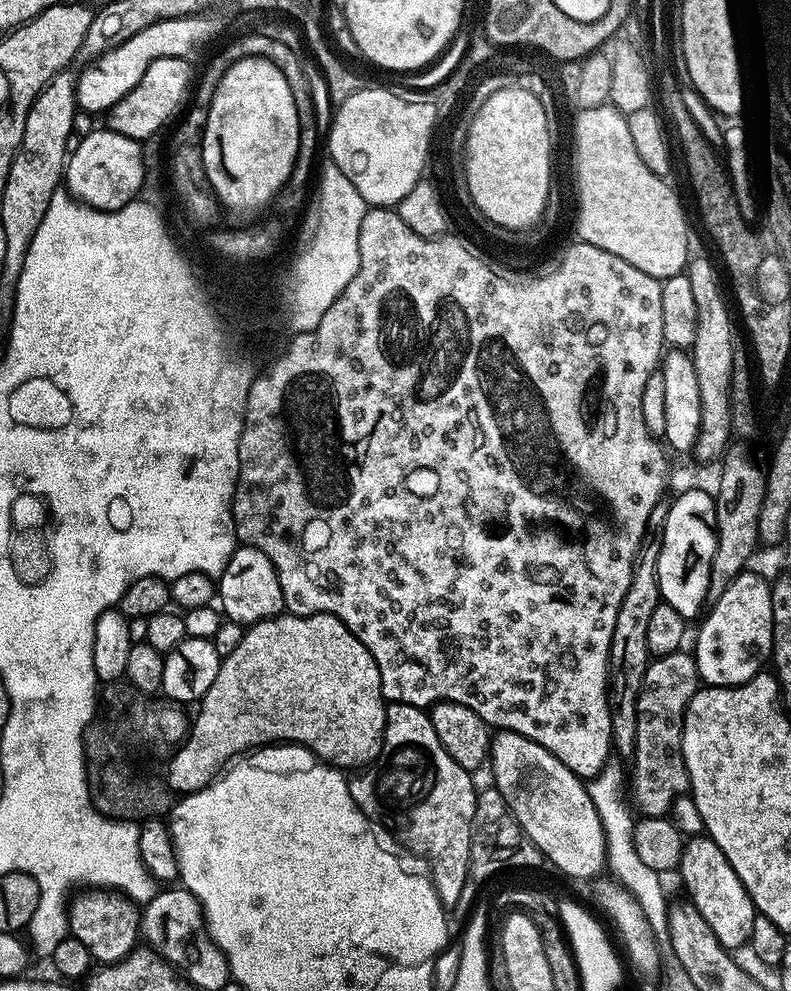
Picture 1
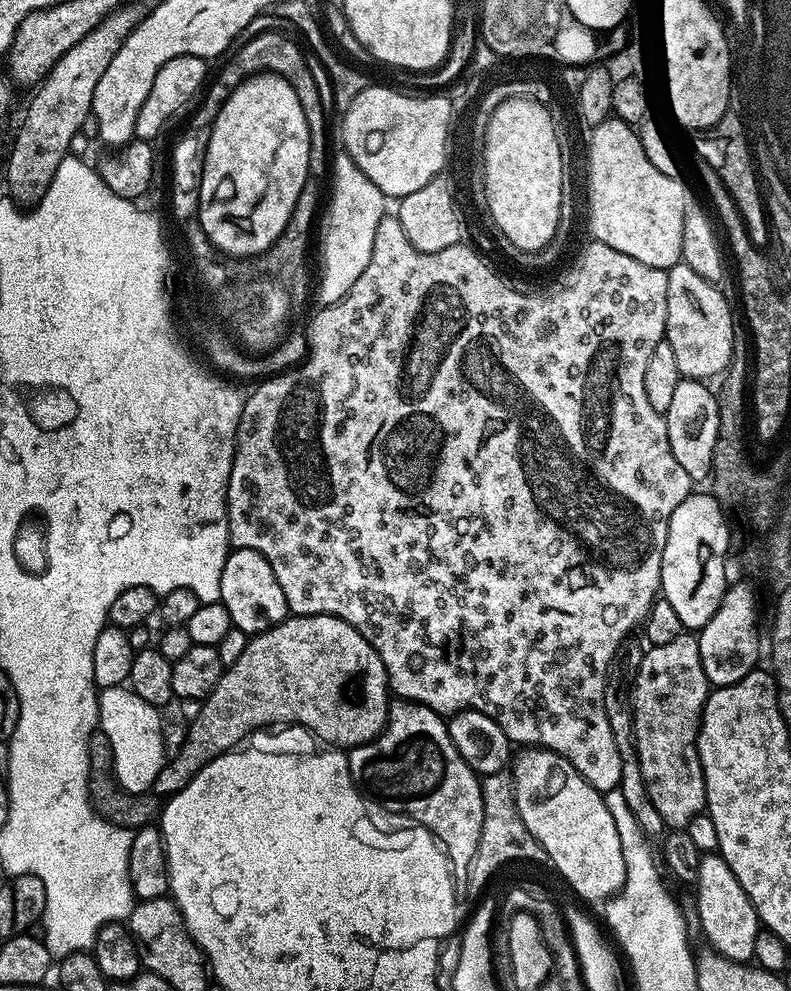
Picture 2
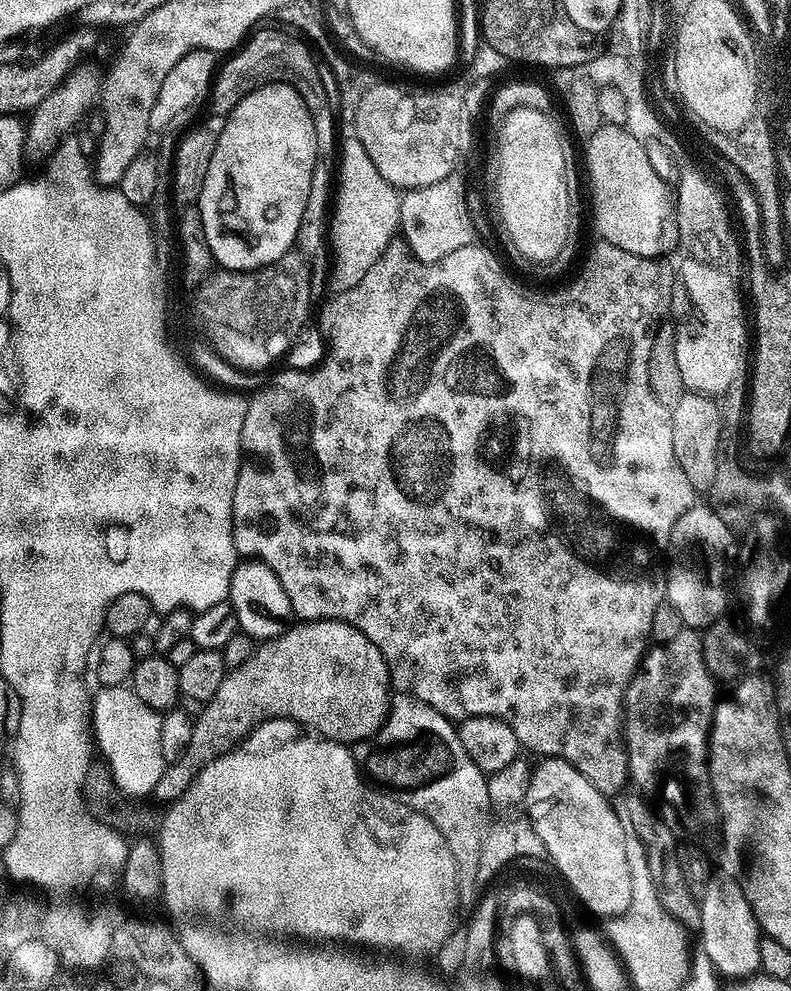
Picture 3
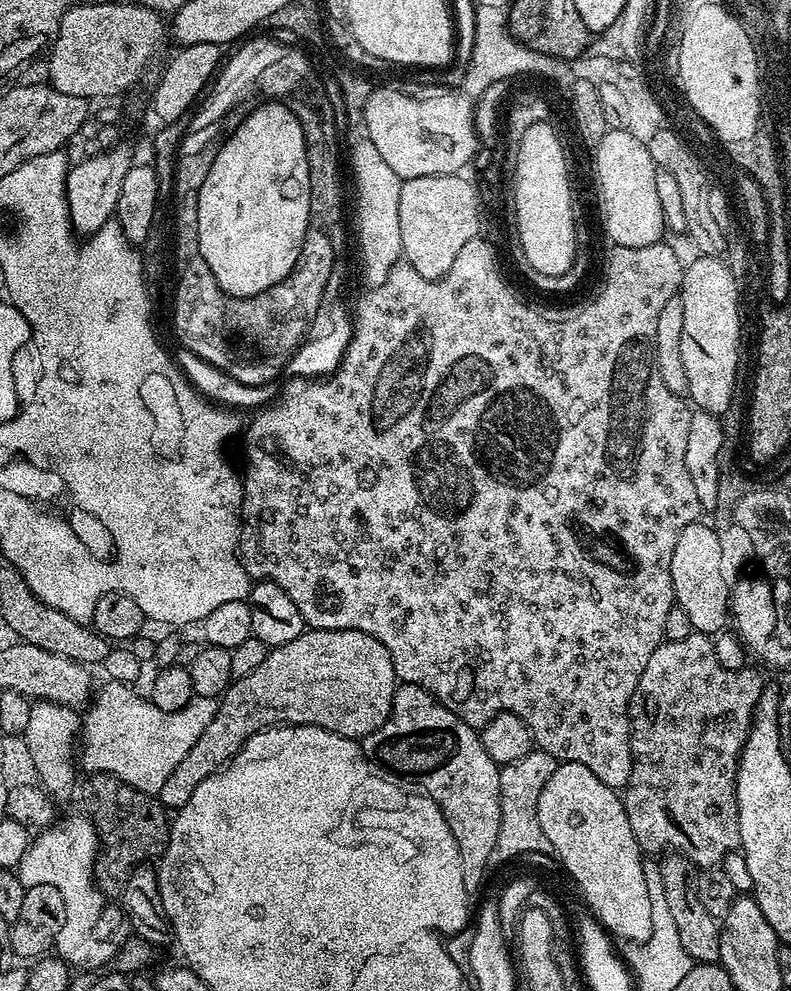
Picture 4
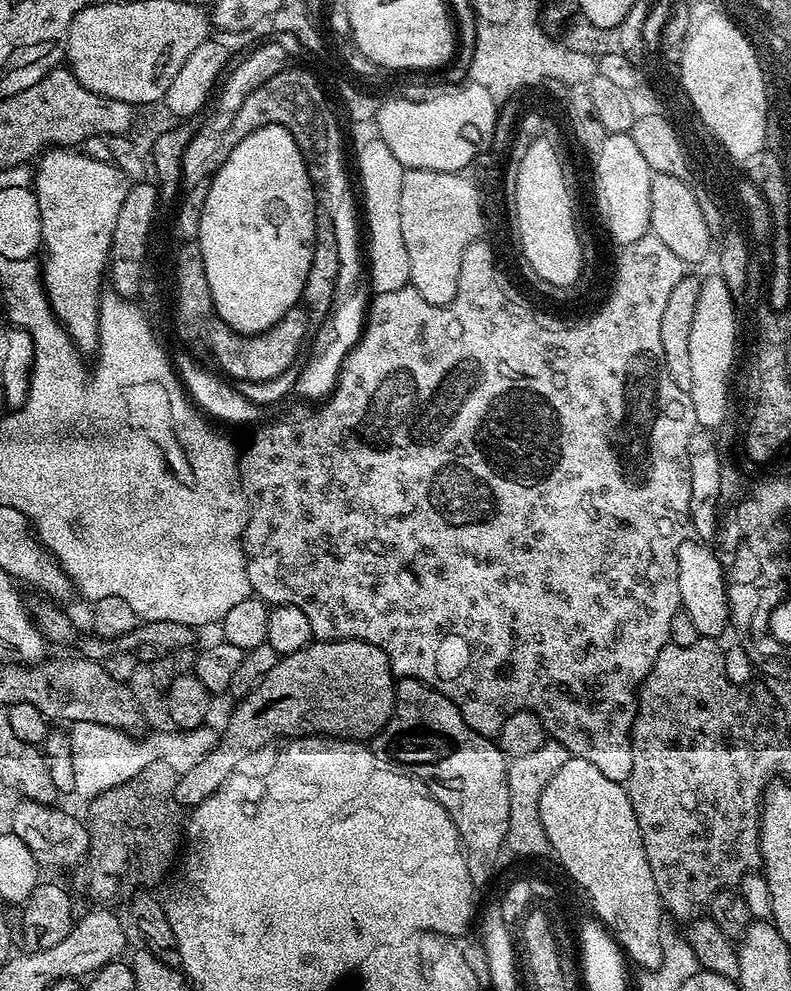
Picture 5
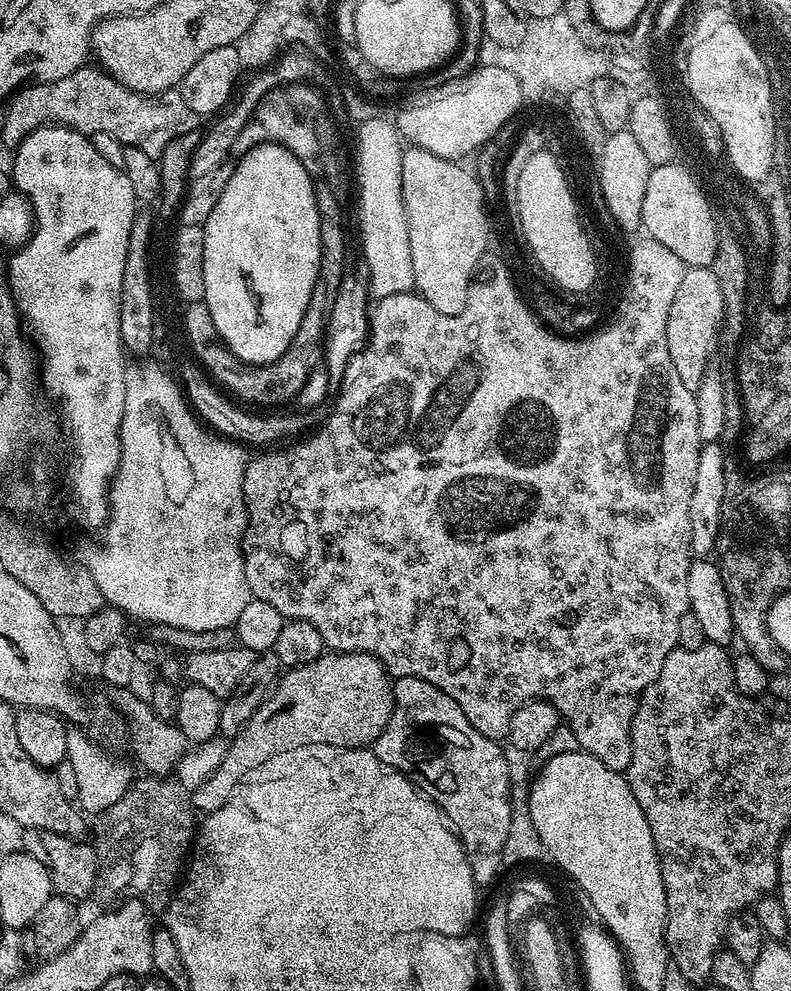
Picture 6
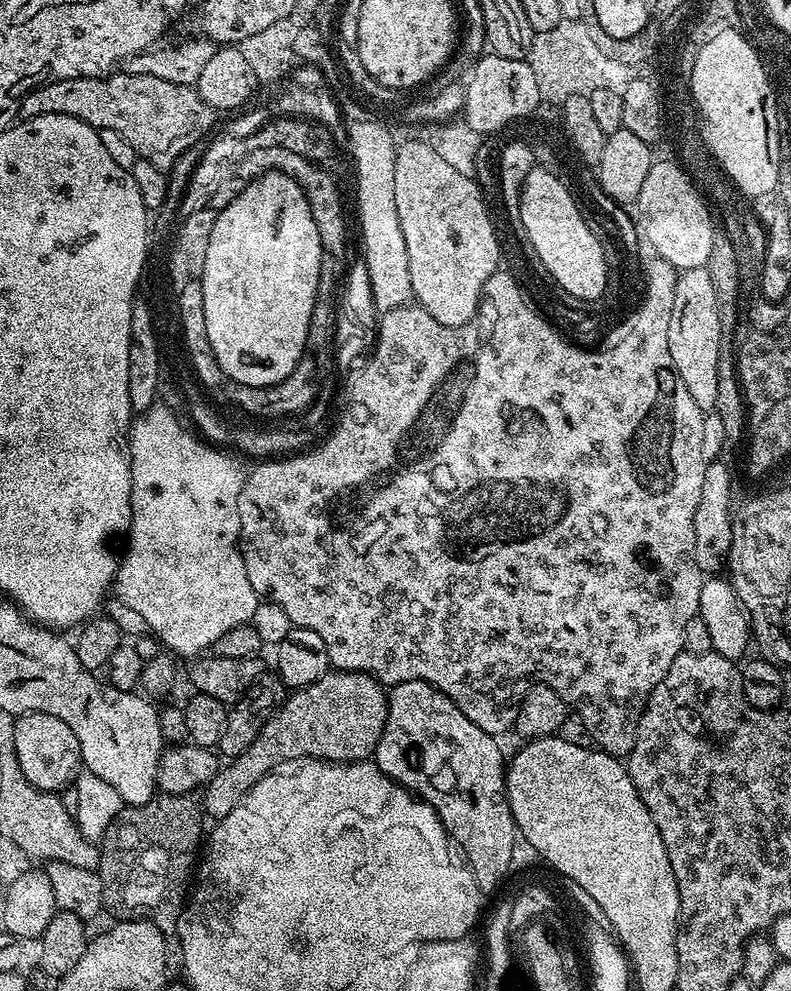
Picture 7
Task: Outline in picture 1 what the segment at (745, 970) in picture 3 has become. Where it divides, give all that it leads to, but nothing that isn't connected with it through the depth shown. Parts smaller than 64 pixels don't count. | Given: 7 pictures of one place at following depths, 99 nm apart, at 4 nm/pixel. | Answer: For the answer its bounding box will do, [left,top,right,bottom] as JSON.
[678,835,758,950]

